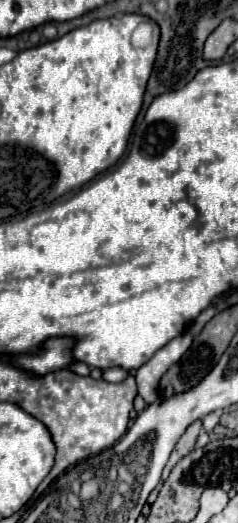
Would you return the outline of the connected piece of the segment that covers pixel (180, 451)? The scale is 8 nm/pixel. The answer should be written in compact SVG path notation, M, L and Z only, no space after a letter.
M195 420L195 422L185 430L185 434L179 438L175 450L171 452L171 458L169 458L169 462L167 462L165 470L163 470L161 480L165 480L165 478L169 476L169 472L171 472L171 468L173 468L183 456L187 456L187 454L195 448L195 442L197 442L197 436L199 436L199 430L201 430L201 428L203 428L203 422L201 422L201 420Z

